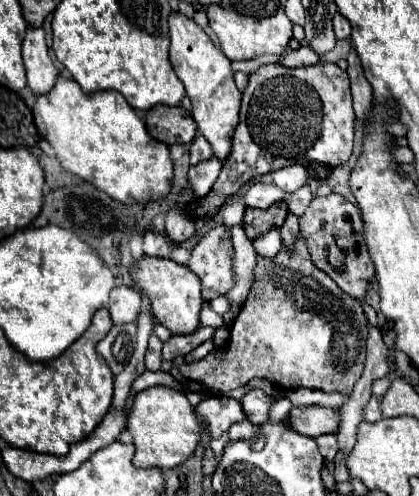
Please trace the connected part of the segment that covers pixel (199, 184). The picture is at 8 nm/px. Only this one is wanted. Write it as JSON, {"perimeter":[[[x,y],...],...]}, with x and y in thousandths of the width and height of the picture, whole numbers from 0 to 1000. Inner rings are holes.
{"perimeter":[[[504,317],[504,325],[480,325],[475,333],[451,341],[451,377],[470,401],[489,397],[504,385],[508,369],[527,345],[527,333],[532,329],[518,317]]]}

